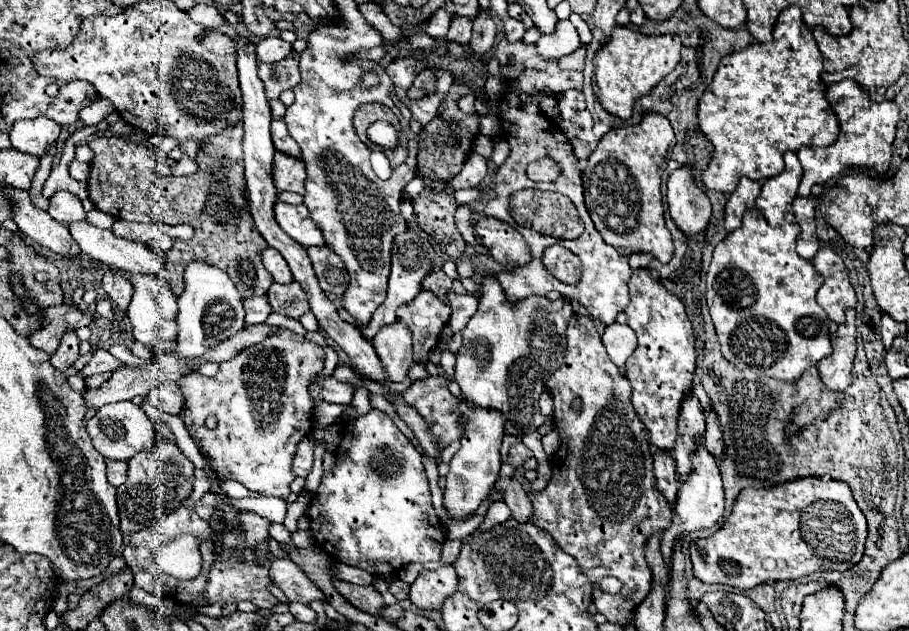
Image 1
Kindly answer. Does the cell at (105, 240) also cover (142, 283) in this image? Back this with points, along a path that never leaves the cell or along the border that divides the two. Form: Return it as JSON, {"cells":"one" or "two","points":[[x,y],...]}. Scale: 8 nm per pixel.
{"cells":"two","points":[[81,256],[116,266],[116,269],[124,270],[124,273],[143,273],[152,274],[153,276],[163,275]]}

